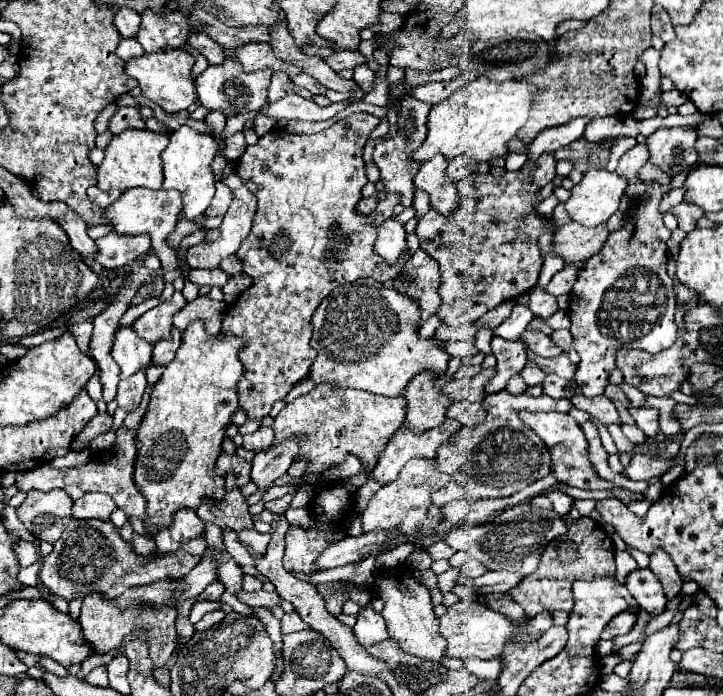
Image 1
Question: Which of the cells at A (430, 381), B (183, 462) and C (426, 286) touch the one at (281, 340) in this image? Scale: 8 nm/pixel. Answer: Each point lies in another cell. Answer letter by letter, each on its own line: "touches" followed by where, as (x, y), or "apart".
A: apart
B: touches (239, 360)
C: touches (398, 272)

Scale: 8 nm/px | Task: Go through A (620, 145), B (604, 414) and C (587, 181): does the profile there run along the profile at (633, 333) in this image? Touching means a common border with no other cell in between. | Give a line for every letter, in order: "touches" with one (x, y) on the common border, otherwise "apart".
A: touches (623, 154)
B: touches (591, 397)
C: touches (623, 178)

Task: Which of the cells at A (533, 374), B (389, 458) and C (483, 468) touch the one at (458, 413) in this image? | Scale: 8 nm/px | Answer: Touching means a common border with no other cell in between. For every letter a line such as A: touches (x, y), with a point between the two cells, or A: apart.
A: apart
B: touches (454, 419)
C: touches (480, 422)

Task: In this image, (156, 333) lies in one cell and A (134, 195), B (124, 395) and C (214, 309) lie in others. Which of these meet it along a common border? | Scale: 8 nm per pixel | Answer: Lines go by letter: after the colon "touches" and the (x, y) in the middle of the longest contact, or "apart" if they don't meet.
A: apart
B: apart
C: touches (176, 314)

